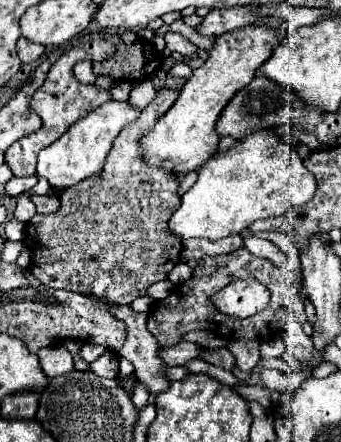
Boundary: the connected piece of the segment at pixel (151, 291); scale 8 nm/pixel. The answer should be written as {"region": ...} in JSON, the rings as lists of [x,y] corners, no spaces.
{"region":[[[163,280],[163,282],[155,282],[153,286],[147,288],[147,296],[151,296],[153,300],[165,300],[169,296],[169,290],[171,290],[171,282],[169,280]]]}

